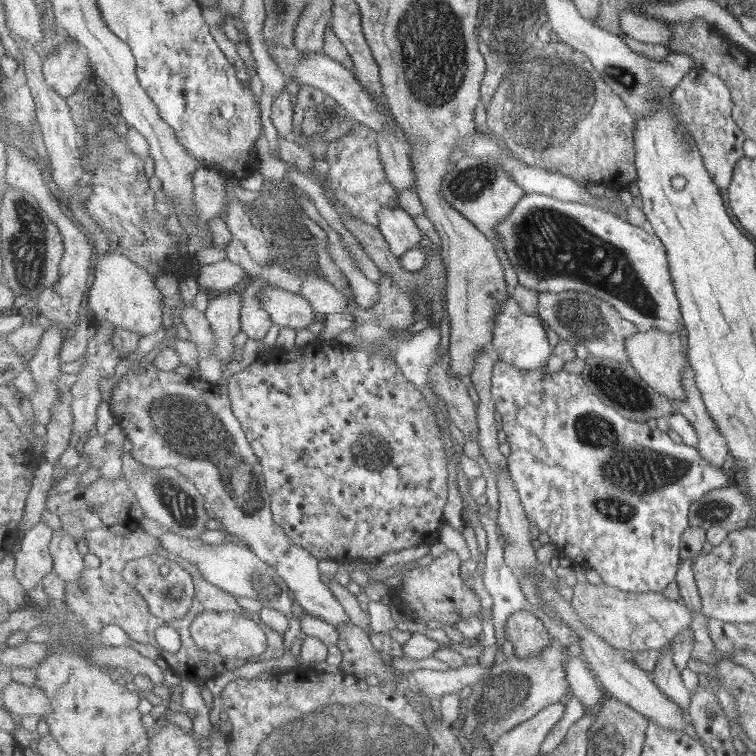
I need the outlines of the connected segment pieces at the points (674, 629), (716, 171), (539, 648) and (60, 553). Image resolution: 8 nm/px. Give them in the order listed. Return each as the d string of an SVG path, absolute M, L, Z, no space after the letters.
M597 578L587 580L574 590L572 604L584 619L584 624L599 634L614 648L627 650L659 650L671 644L679 632L691 628L694 622L692 608L683 603L671 601L662 593L631 593L607 585Z
M695 66L684 77L672 94L673 115L682 122L695 140L705 167L721 190L729 191L734 179L735 164L741 158L743 134L735 125L734 103L729 84L711 70Z
M530 611L513 614L508 619L505 630L514 655L519 659L542 656L553 642L551 634L545 630L545 624Z
M62 526L55 529L51 540L50 551L54 558L54 571L65 586L81 580L81 574L86 570L83 556L77 550L77 542Z

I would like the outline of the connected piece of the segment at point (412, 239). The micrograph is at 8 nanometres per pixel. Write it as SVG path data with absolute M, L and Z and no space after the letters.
M400 207L383 208L379 212L378 228L396 258L401 259L409 250L417 249L423 240L413 217Z

